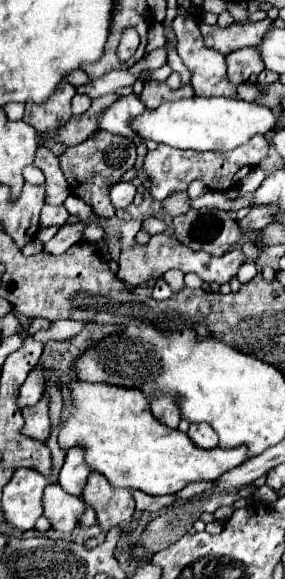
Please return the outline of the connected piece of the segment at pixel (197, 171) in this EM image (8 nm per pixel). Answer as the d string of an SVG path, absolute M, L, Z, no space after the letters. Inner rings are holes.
M263 135L253 137L249 143L227 151L227 153L217 153L217 151L209 151L209 153L199 153L199 151L181 151L181 149L173 149L173 147L157 147L153 151L149 151L143 159L143 171L151 183L151 197L155 201L163 201L167 195L171 195L173 191L185 191L187 185L193 179L203 179L203 183L213 189L213 191L227 191L235 185L239 185L239 181L251 173L261 159L267 157L269 151L269 143Z

